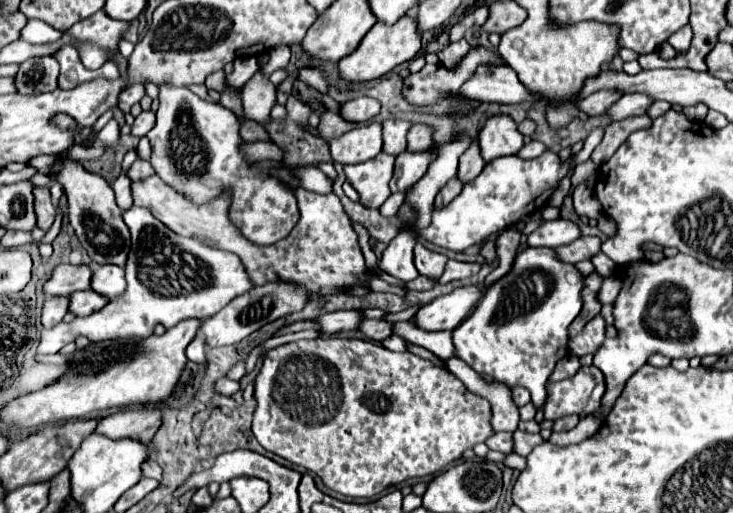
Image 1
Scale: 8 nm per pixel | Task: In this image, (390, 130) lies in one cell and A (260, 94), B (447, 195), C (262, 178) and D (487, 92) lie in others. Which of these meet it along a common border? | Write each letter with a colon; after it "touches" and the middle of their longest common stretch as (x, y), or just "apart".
A: apart
B: apart
C: apart
D: apart

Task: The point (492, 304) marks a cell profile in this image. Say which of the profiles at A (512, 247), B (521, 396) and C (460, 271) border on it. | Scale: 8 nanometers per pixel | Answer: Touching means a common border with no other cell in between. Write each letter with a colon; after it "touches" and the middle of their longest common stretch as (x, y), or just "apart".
A: touches (505, 274)
B: touches (522, 386)
C: apart

